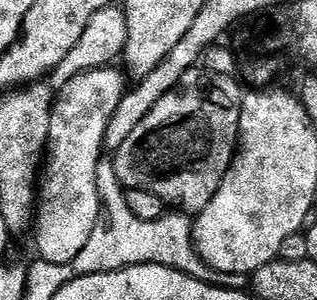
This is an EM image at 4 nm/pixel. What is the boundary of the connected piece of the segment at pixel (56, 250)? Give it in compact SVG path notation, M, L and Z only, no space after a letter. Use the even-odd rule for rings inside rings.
M106 66L81 72L71 78L66 85L56 93L53 109L49 112L49 131L47 147L43 157L43 171L39 176L39 191L35 201L35 219L31 225L31 237L37 243L36 255L47 262L62 264L71 262L83 246L87 246L87 238L91 238L91 230L95 230L95 222L101 213L101 195L97 179L97 163L103 153L102 141L109 125L111 114L119 106L127 91L126 77L115 70L116 67Z

